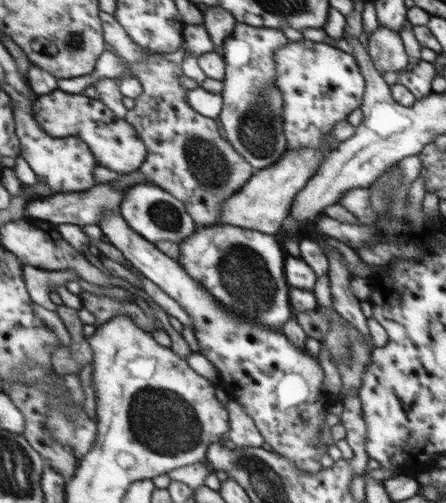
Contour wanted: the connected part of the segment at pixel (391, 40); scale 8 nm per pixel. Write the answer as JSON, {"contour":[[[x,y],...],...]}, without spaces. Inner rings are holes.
{"contour":[[[384,25],[368,37],[368,54],[379,73],[402,72],[412,61],[402,36]]]}

